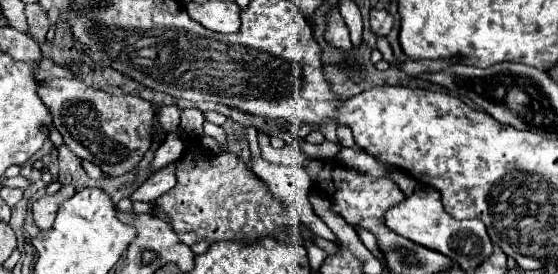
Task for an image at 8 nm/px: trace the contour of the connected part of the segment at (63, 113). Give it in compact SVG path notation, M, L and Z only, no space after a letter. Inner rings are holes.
M46 79L40 87L40 97L54 115L54 127L64 137L64 143L74 155L98 165L104 173L116 177L138 167L144 153L150 149L152 137L152 105L140 97L116 97L100 89L88 87L84 81Z

